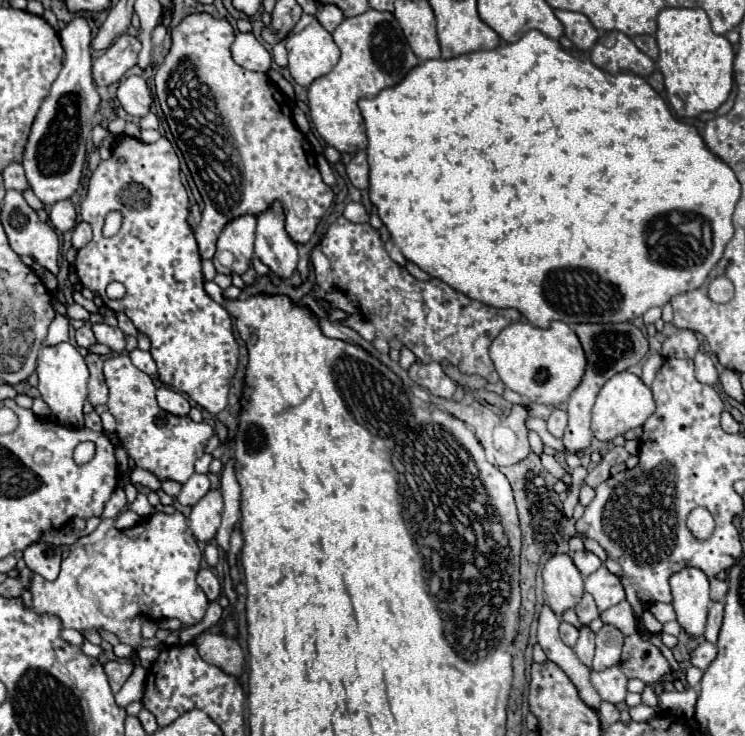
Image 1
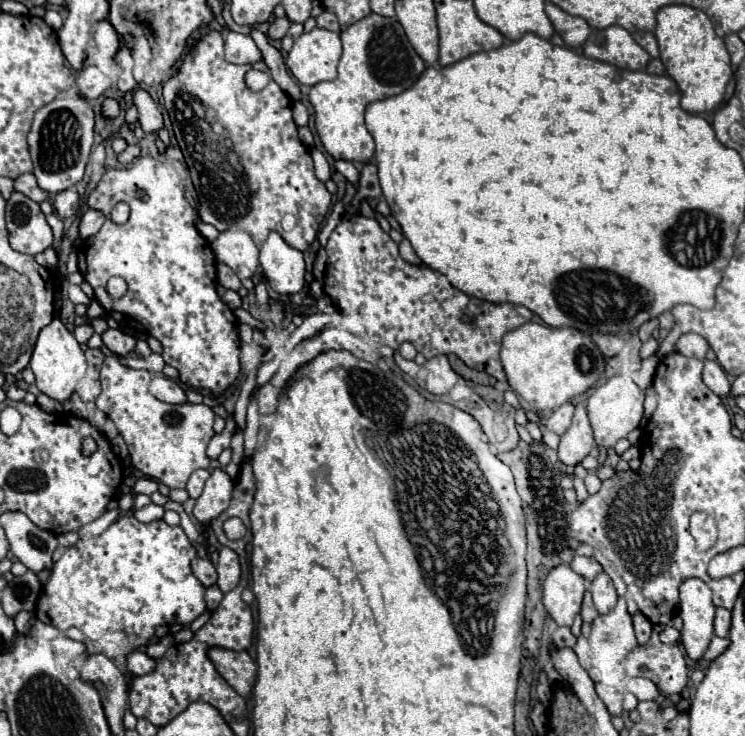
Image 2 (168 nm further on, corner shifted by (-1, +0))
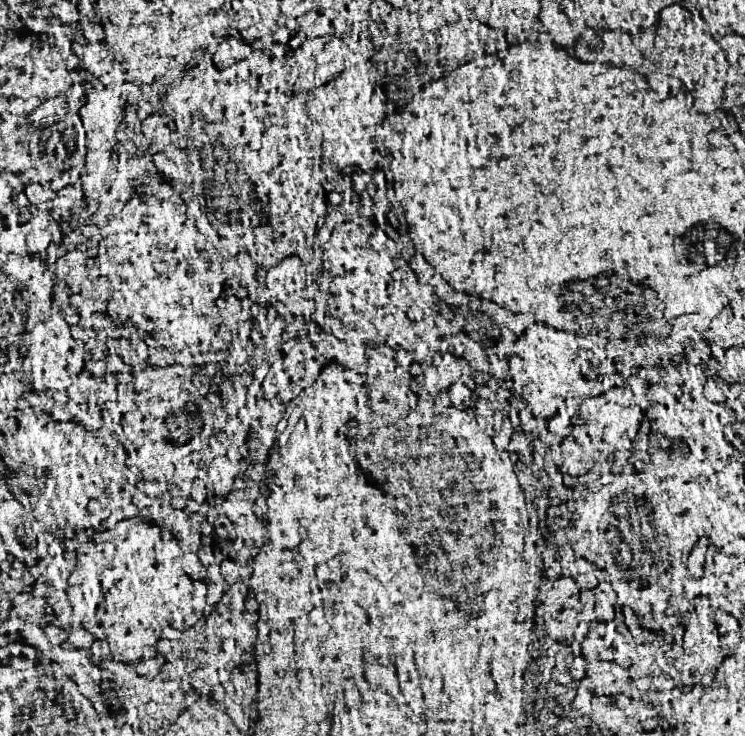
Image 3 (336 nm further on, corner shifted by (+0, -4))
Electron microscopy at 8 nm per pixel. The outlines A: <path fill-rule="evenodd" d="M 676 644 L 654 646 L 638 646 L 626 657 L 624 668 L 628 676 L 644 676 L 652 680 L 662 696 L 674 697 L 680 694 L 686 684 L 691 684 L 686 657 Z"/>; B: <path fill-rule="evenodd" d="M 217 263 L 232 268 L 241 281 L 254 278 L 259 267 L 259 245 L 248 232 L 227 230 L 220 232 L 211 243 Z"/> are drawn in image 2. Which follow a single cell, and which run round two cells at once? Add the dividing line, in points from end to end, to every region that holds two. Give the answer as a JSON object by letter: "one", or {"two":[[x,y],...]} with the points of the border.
{"A":"one","B":"one"}

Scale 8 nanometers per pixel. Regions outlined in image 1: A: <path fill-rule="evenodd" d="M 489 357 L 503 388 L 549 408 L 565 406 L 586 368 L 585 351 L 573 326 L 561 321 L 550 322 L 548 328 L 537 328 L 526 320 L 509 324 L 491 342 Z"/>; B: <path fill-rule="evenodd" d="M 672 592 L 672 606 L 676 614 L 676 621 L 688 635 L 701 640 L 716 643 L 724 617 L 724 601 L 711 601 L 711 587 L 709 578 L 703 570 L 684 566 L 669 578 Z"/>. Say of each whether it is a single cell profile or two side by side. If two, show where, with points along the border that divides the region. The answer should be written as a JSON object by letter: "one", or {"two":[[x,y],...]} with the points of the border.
{"A":"one","B":{"two":[[712,601],[708,605],[701,637]]}}

